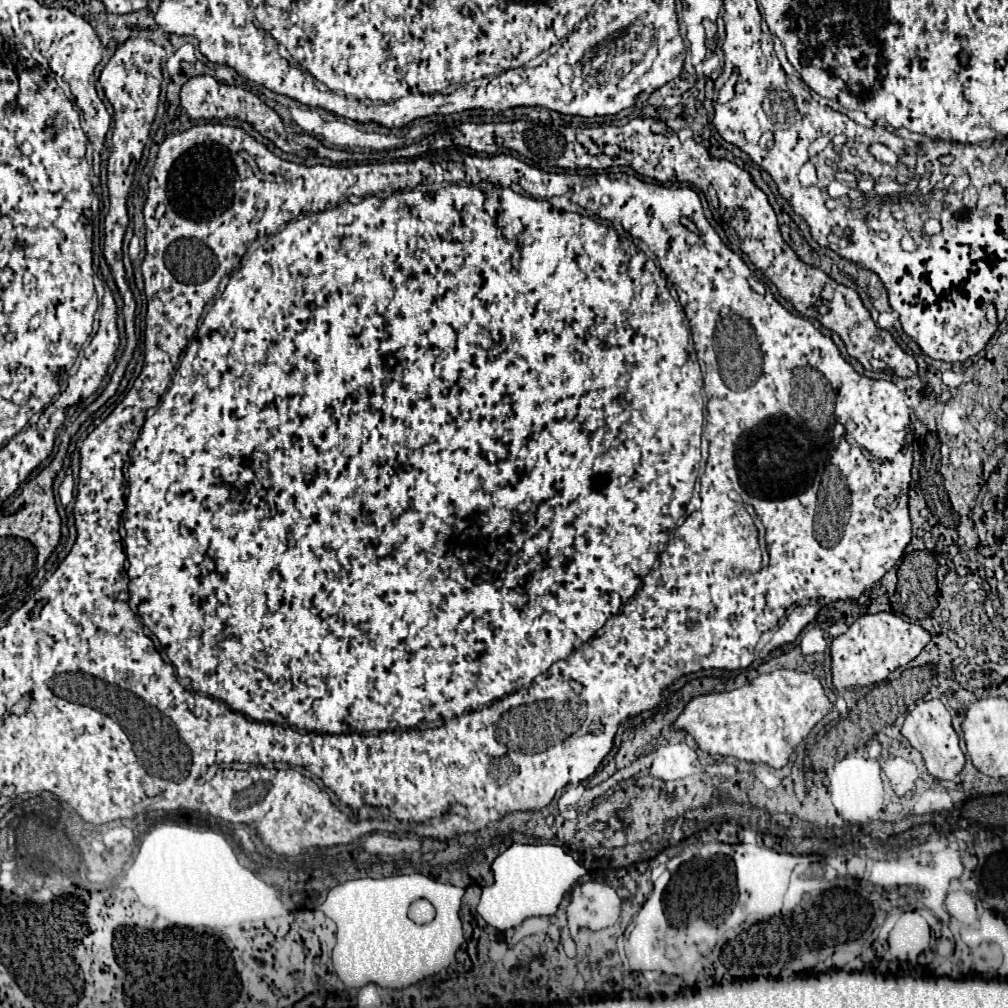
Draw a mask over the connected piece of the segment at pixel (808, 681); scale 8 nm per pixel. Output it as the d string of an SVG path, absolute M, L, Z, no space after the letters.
M776 669L732 691L694 695L676 721L672 721L670 729L690 733L698 749L708 755L766 763L774 769L782 769L788 765L794 747L810 735L814 725L828 715L830 709L832 703L812 671Z

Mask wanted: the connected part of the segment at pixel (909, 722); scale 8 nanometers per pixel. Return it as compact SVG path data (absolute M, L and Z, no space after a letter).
M932 699L932 701L920 701L914 711L906 713L904 725L902 725L902 735L910 741L910 745L914 749L918 749L924 755L926 761L926 769L934 779L944 779L944 781L952 781L966 763L966 757L960 749L960 739L958 733L952 727L952 717L948 713L948 709L944 707L944 703L940 699Z

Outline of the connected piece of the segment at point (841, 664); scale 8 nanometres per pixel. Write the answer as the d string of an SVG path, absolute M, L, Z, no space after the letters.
M894 613L862 615L844 635L832 639L832 683L838 691L882 683L894 669L910 663L930 641L930 633L920 625L906 623Z

